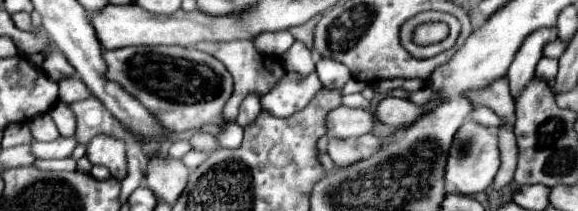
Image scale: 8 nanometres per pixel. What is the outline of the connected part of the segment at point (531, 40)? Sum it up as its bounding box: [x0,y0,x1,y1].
[507,29,557,97]

